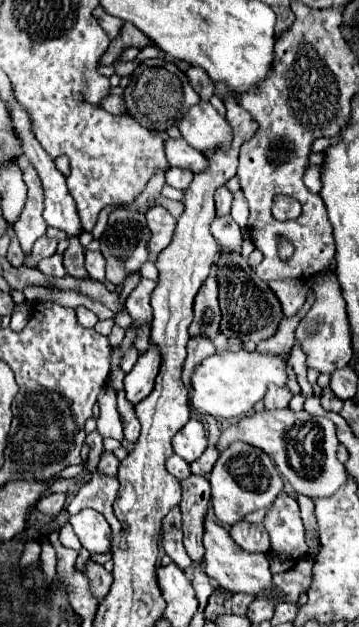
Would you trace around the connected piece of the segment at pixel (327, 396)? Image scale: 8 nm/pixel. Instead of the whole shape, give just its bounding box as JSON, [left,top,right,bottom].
[321,387,343,413]

